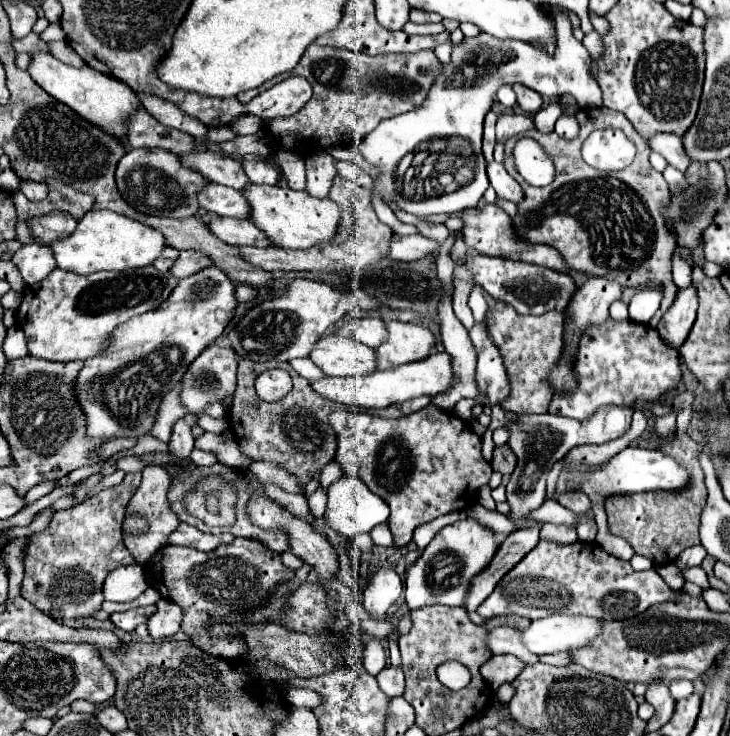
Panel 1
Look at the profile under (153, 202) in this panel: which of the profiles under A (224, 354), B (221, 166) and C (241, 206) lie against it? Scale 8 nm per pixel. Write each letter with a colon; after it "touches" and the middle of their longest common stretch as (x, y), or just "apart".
A: apart
B: touches (191, 169)
C: touches (198, 193)

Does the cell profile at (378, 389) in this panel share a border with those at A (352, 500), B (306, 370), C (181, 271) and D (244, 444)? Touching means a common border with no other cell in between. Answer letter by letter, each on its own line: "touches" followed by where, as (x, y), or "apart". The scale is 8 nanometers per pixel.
A: apart
B: touches (317, 378)
C: apart
D: touches (324, 397)

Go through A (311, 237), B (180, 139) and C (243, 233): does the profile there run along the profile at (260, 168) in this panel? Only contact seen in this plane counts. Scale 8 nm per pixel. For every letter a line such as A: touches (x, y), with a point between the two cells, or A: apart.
A: touches (263, 183)
B: apart
C: apart

